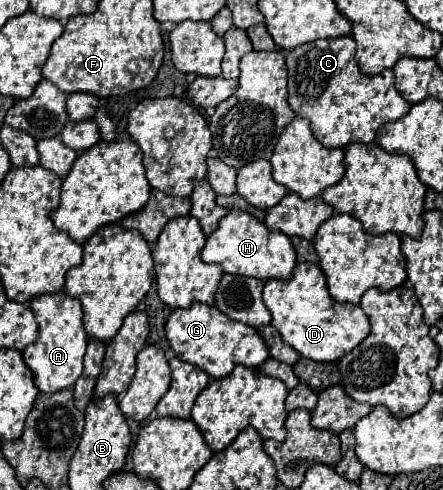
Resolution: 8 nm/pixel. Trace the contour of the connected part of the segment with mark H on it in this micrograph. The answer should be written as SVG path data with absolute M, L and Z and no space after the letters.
M233 209L219 221L217 231L207 237L207 243L201 251L201 259L205 263L221 265L225 273L257 277L267 281L267 279L289 279L297 257L285 233L271 231L253 215Z

